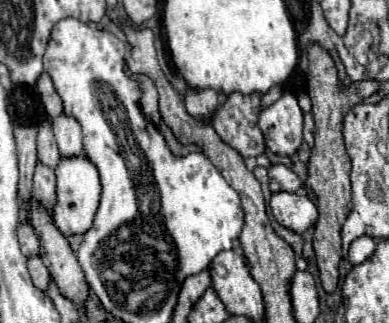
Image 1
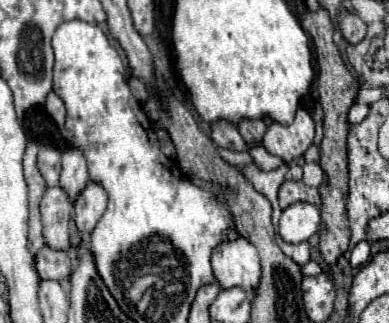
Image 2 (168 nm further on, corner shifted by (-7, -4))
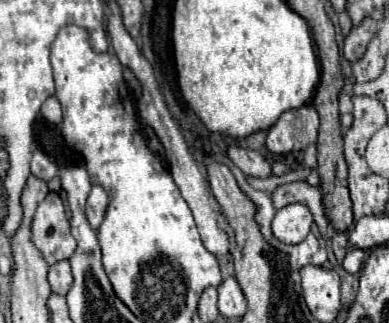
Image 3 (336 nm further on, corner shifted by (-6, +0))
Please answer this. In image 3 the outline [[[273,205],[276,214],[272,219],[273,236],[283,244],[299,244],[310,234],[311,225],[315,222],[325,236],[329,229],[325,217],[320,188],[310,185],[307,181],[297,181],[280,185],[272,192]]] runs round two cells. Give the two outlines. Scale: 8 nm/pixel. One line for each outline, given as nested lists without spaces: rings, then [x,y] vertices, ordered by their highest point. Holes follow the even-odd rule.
[[[307,181],[287,183],[272,192],[272,200],[275,210],[283,209],[290,203],[301,203],[309,207],[322,236],[328,233],[330,224],[325,217],[320,188],[310,185]]]
[[[290,203],[276,210],[272,219],[273,236],[283,244],[299,244],[310,234],[314,218],[309,207]]]

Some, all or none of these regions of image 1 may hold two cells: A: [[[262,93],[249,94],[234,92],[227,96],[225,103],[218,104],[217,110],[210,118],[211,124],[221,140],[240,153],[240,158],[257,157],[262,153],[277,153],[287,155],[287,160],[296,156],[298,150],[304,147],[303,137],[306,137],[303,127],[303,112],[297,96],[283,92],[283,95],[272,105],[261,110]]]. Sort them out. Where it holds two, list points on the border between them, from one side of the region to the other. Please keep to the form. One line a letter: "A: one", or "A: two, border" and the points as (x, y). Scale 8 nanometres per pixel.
A: two, border (262, 110), (257, 117), (257, 123), (263, 135), (267, 151)

